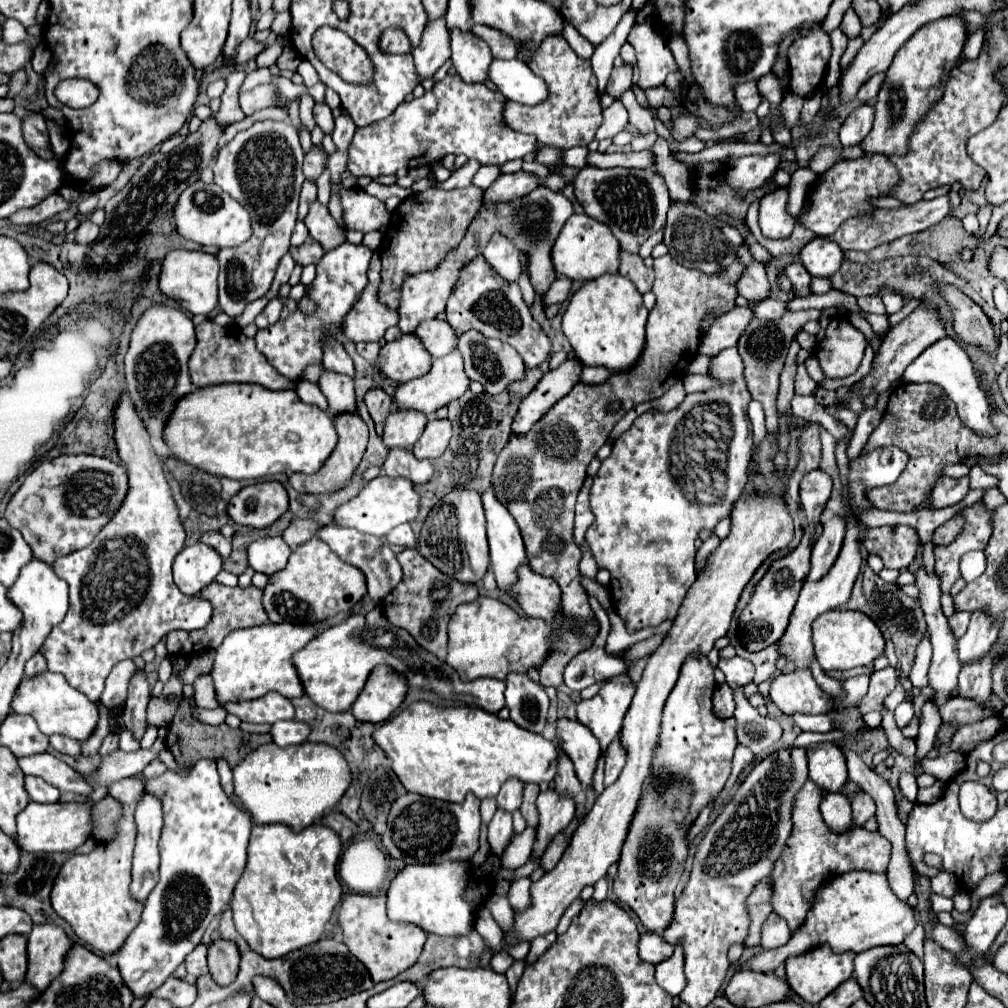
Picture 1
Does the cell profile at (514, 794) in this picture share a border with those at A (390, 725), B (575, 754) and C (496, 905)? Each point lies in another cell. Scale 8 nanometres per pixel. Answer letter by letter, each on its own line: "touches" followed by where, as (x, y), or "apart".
A: touches (506, 779)
B: apart
C: apart

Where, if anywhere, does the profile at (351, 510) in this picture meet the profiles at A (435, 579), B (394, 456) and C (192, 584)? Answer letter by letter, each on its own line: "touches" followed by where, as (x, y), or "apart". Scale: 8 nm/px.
A: apart
B: touches (398, 478)
C: apart

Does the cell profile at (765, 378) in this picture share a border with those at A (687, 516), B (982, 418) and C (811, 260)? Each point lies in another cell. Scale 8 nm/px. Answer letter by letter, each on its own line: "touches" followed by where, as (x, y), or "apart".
A: touches (743, 372)
B: apart
C: apart

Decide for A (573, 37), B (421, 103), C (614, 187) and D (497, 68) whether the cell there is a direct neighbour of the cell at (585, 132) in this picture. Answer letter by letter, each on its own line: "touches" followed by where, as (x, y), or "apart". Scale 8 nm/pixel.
A: touches (573, 48)
B: touches (514, 129)
C: apart
D: touches (541, 79)

